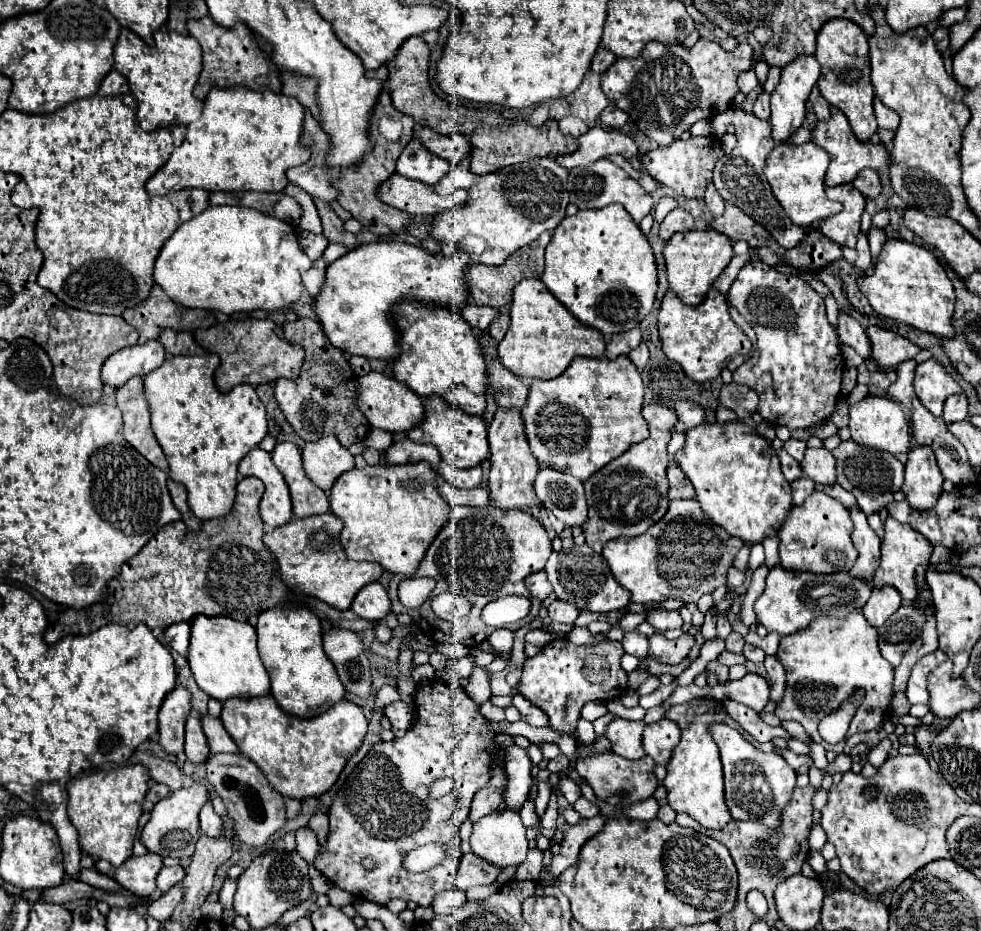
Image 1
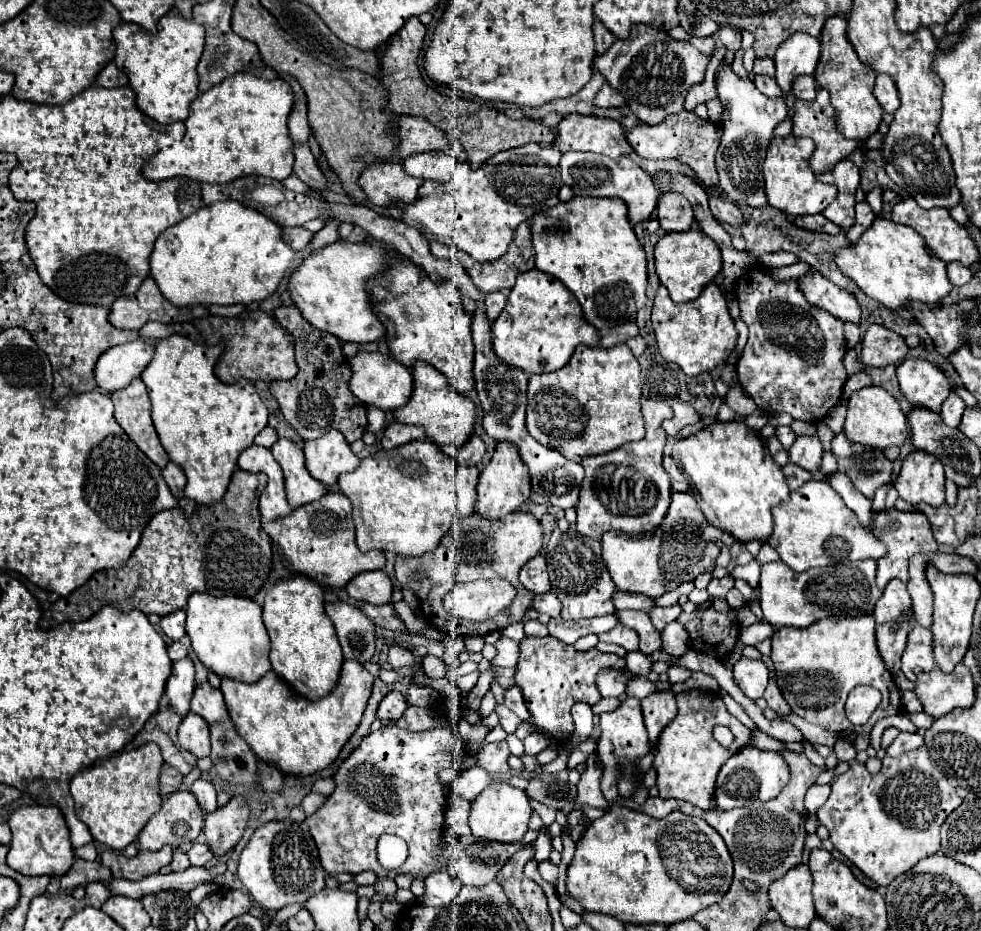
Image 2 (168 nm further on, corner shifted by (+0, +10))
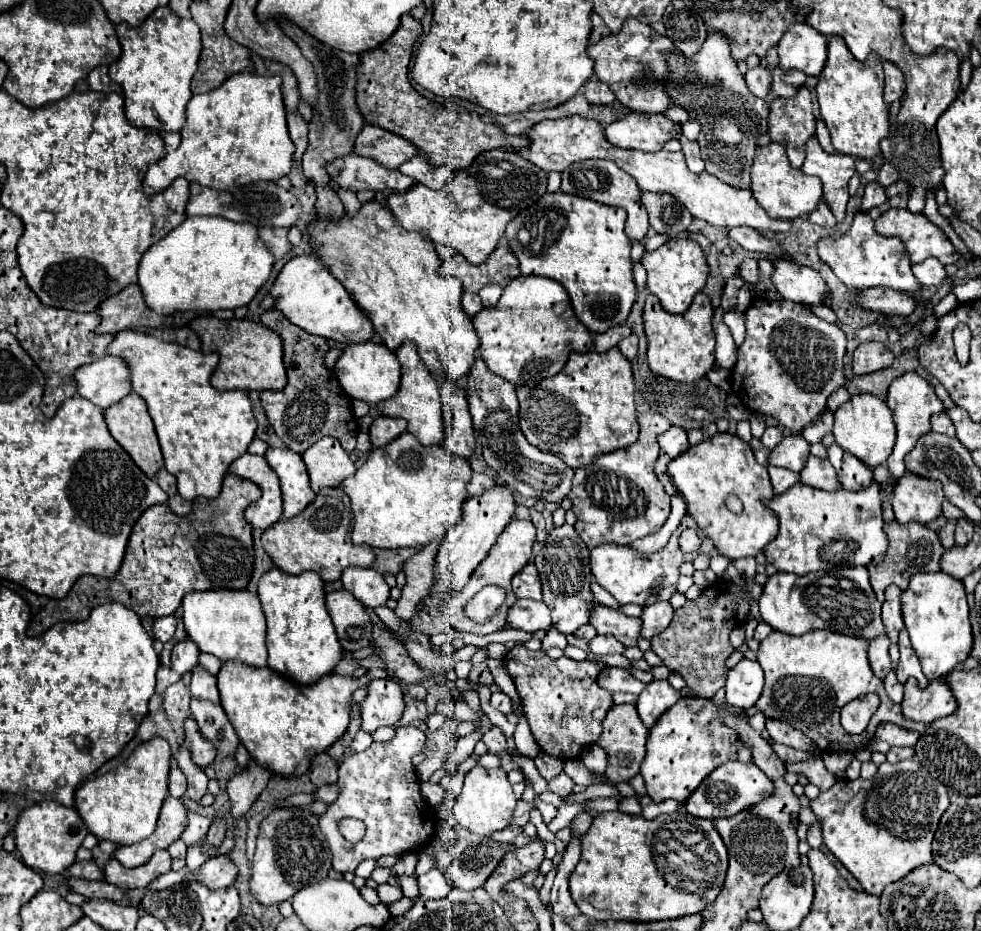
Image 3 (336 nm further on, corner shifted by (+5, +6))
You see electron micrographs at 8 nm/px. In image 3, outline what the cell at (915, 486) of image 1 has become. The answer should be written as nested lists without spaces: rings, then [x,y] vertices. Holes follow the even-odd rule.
[[[904,473],[892,491],[892,509],[900,523],[918,521],[928,523],[936,519],[942,509],[944,493],[938,481],[928,477],[918,477],[916,473]]]

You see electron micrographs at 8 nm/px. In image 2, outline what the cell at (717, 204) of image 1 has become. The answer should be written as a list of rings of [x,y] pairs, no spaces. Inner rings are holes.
[[[711,197],[709,207],[711,207],[711,213],[715,215],[717,221],[725,221],[733,227],[743,227],[747,223],[743,213],[739,211],[739,207],[733,201],[729,201],[727,197]]]

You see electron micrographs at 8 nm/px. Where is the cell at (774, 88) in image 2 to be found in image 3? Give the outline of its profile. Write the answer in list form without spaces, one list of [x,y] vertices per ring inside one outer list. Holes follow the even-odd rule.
[[[758,65],[756,69],[750,69],[744,79],[746,79],[748,89],[750,89],[756,97],[766,99],[766,95],[768,95],[770,89],[772,89],[772,79],[770,79],[770,75],[772,75],[772,73],[770,73],[766,67]]]

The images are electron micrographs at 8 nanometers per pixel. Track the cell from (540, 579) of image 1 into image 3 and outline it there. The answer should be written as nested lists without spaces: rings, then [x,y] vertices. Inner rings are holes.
[[[528,563],[518,575],[512,579],[512,589],[518,597],[528,597],[528,599],[542,599],[542,589],[540,589],[540,577],[538,569],[534,563]]]

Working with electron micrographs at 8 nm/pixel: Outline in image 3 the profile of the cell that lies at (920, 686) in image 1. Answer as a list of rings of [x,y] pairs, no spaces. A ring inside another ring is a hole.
[[[902,629],[902,633],[900,633],[898,647],[900,647],[900,661],[898,661],[898,669],[896,669],[898,681],[904,683],[908,677],[916,677],[920,687],[926,687],[928,679],[924,677],[924,673],[922,673],[922,669],[918,665],[918,657],[916,657],[914,649],[910,649],[910,639],[908,639],[906,629]]]

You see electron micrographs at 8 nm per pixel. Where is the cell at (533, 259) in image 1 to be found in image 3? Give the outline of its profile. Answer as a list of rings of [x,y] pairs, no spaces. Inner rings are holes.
[[[502,237],[494,253],[482,265],[472,265],[460,253],[454,253],[440,267],[442,275],[450,275],[462,281],[462,289],[470,293],[478,293],[486,285],[504,285],[520,275],[518,259],[510,253],[508,241]]]

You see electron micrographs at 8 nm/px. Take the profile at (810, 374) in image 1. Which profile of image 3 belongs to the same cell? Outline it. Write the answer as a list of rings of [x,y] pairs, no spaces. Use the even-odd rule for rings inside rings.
[[[756,297],[744,313],[746,339],[732,369],[734,393],[754,413],[778,419],[792,433],[800,433],[826,409],[828,397],[844,385],[846,335],[840,327],[816,317],[792,301]]]

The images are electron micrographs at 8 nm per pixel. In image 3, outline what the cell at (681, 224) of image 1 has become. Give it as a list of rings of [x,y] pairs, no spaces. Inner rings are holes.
[[[642,193],[642,203],[648,209],[650,225],[656,233],[676,237],[692,223],[690,211],[668,193]]]

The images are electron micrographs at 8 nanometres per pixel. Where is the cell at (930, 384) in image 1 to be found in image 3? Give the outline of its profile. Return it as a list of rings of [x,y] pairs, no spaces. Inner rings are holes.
[[[908,371],[908,373],[902,373],[900,377],[896,377],[892,383],[890,383],[890,389],[888,389],[888,407],[892,409],[894,413],[894,421],[896,421],[896,429],[898,429],[898,439],[896,439],[896,445],[894,445],[894,451],[892,455],[888,457],[886,461],[886,467],[892,475],[892,481],[898,481],[904,473],[906,473],[906,467],[904,467],[904,455],[914,449],[916,441],[920,435],[928,433],[930,431],[930,415],[934,413],[942,413],[944,411],[944,405],[942,401],[938,399],[936,391],[934,391],[934,385],[930,385],[924,377],[920,377],[916,371]]]

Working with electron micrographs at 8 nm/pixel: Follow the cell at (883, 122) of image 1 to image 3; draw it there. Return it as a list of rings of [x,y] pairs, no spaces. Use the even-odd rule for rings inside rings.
[[[886,61],[884,63],[884,101],[886,105],[898,101],[902,97],[902,89],[904,89],[902,71],[896,65],[890,65]]]

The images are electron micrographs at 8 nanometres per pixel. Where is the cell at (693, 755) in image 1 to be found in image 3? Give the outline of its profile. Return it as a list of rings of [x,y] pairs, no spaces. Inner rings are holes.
[[[682,697],[672,705],[662,721],[654,725],[648,735],[648,753],[640,765],[640,775],[646,781],[648,795],[654,801],[676,799],[678,803],[686,803],[690,793],[724,761],[736,759],[738,735],[730,729],[716,711],[712,701],[704,701],[698,697]]]

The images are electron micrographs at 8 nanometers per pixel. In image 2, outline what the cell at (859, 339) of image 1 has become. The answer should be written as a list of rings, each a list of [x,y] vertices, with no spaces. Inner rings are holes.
[[[811,271],[811,273],[805,273],[799,277],[799,291],[805,293],[805,299],[823,309],[823,311],[829,311],[833,317],[841,319],[841,321],[853,321],[859,325],[859,319],[861,319],[861,309],[857,305],[857,299],[837,287],[835,283],[831,283],[829,279],[825,279],[821,273],[817,271]]]

